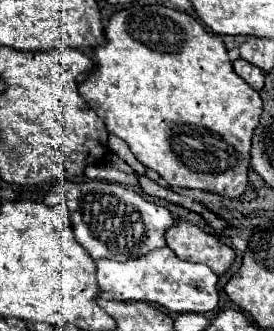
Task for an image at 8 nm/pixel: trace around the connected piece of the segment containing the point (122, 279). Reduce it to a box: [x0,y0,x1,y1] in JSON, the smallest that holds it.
[96,248,218,314]

